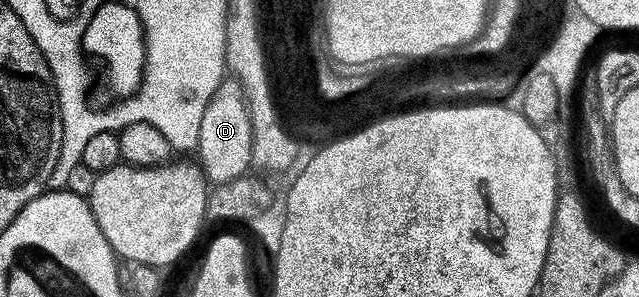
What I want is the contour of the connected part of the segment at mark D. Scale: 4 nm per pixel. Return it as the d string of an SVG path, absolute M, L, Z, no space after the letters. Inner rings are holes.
M226 78L210 98L206 114L202 114L202 126L195 146L195 151L200 152L198 163L203 168L209 185L231 182L239 176L249 175L253 167L251 146L251 116L248 113L247 99L239 81Z

